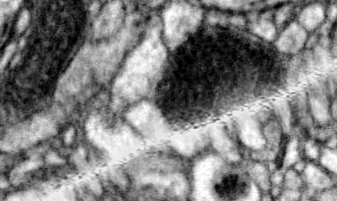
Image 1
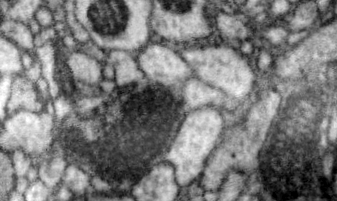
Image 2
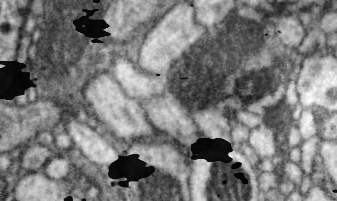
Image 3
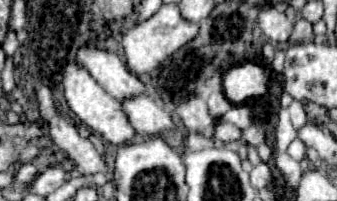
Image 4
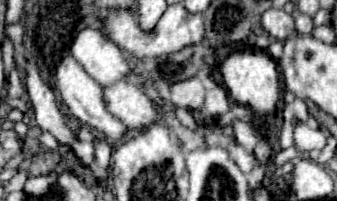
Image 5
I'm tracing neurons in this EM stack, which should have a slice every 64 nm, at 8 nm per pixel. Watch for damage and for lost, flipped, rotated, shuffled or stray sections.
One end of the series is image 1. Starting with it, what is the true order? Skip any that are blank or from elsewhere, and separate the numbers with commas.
1, 2, 3, 4, 5

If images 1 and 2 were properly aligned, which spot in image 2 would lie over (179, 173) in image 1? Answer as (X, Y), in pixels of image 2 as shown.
(158, 25)

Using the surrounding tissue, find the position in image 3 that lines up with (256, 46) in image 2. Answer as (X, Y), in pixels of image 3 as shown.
(89, 133)

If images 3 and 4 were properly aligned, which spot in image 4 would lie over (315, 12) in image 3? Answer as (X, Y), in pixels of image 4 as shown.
(297, 6)

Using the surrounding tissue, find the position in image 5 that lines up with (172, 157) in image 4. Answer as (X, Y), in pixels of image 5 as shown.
(171, 156)

